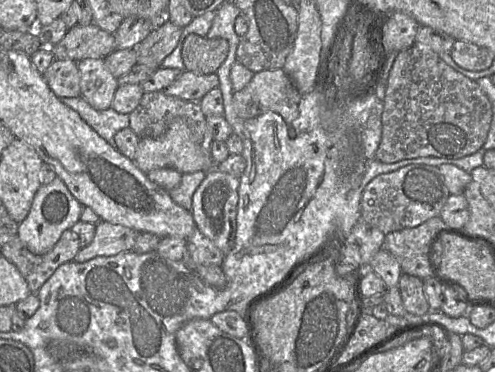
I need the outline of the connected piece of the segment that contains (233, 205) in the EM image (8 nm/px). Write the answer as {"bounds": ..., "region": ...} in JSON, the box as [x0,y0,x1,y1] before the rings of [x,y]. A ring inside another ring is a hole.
{"bounds":[190,170,240,255],"region":[[[209,170],[192,196],[190,210],[196,228],[224,255],[233,247],[236,235],[236,216],[238,204],[238,186],[240,179],[219,170]]]}

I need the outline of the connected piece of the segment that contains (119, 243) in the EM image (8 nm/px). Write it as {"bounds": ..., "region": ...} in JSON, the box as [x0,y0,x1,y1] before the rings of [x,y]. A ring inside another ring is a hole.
{"bounds":[74,220,139,262],"region":[[[100,220],[93,241],[81,248],[74,261],[87,262],[95,257],[114,256],[133,249],[139,232],[122,225]]]}

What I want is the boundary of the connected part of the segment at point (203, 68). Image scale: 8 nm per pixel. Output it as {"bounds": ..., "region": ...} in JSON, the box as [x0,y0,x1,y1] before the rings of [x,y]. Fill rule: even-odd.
{"bounds":[182,34,229,74],"region":[[[189,34],[182,46],[182,60],[185,69],[197,74],[216,73],[225,61],[229,51],[226,39],[208,39],[197,34]]]}

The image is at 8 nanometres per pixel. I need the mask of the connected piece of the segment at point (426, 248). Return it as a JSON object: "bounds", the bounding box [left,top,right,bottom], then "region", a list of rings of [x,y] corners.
{"bounds":[383,216,454,279],"region":[[[439,216],[422,224],[386,234],[383,248],[400,263],[402,272],[420,279],[432,277],[430,250],[435,237],[443,231],[454,230]]]}

